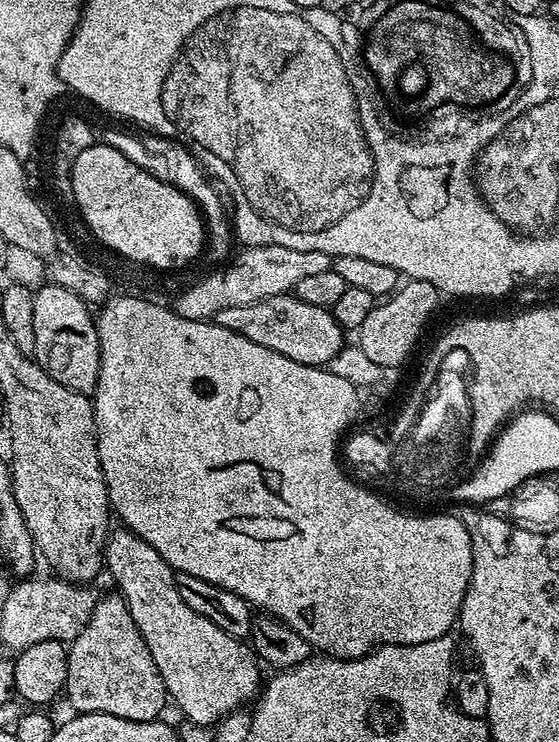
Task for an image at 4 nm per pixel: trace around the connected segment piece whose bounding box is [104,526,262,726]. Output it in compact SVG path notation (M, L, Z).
M113 527L104 544L104 568L120 587L117 588L119 595L123 596L130 618L134 618L134 626L138 626L150 650L150 658L154 658L154 666L158 666L158 674L162 674L164 689L168 691L171 703L180 707L179 715L183 719L215 726L222 717L243 709L248 703L251 705L261 695L262 668L256 653L243 639L226 634L226 630L218 630L210 618L202 618L202 614L190 610L190 606L182 602L176 589L176 572L165 562L162 554L150 546L150 542L138 538L128 528Z

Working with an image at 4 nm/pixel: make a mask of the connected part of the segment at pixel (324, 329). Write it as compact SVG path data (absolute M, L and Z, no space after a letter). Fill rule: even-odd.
M295 294L268 297L252 305L221 310L214 322L218 326L226 326L226 330L234 330L234 334L242 334L242 338L250 338L250 342L258 342L258 346L266 346L266 350L274 350L303 364L326 366L346 344L345 329L333 318L329 309L310 306Z

